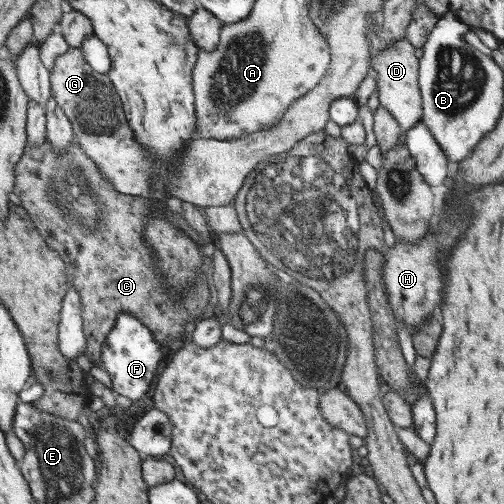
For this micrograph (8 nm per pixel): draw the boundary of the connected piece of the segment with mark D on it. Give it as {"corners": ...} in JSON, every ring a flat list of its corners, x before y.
{"corners":[[407,40,395,42,387,48,379,50,378,54,371,58,370,65,376,71,375,92,379,105,383,107,391,117,397,121,397,124,404,130,411,128,421,115,421,97,419,96,419,87,417,86,418,60,416,54,413,54,414,47]]}

